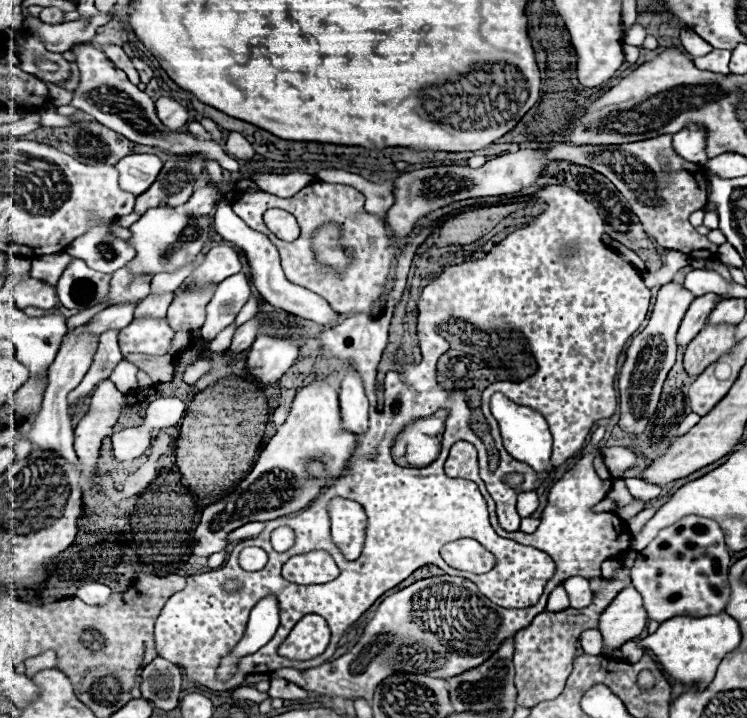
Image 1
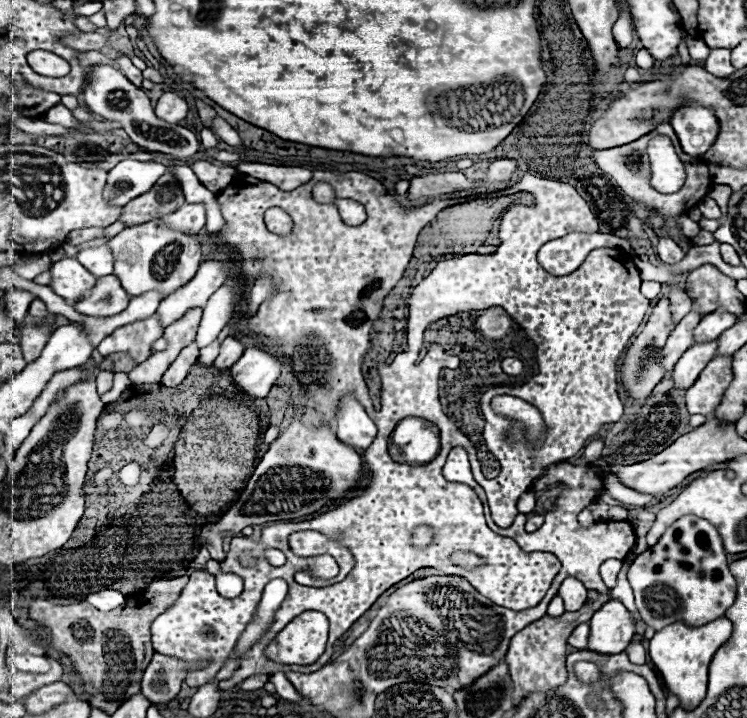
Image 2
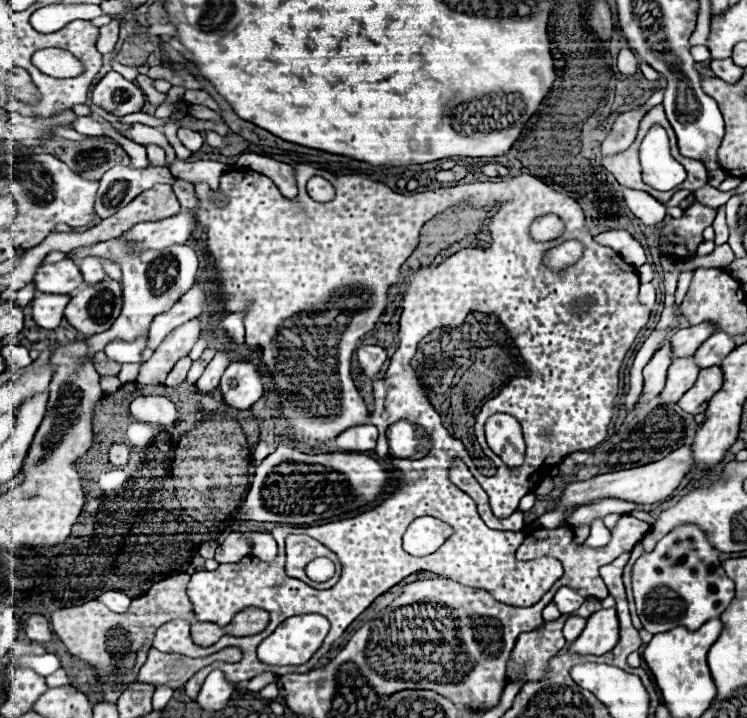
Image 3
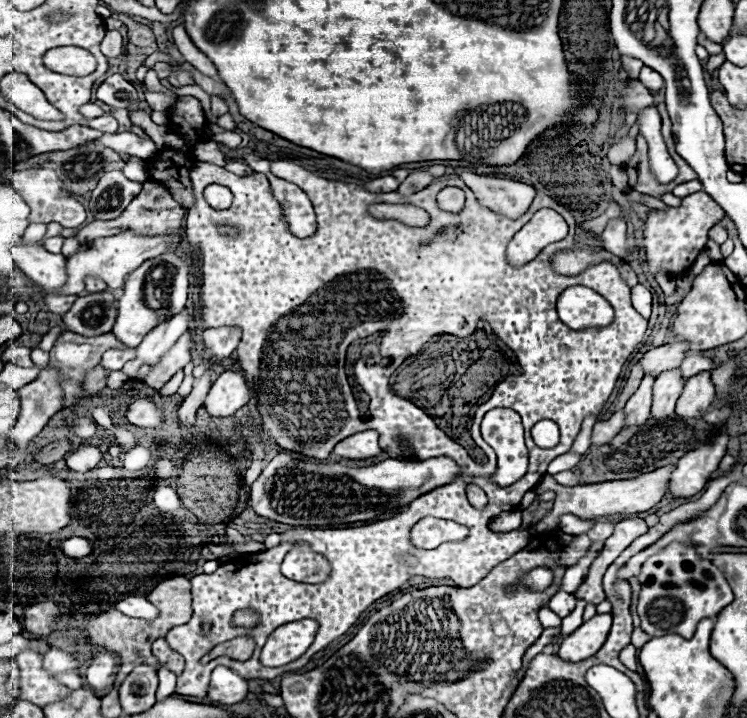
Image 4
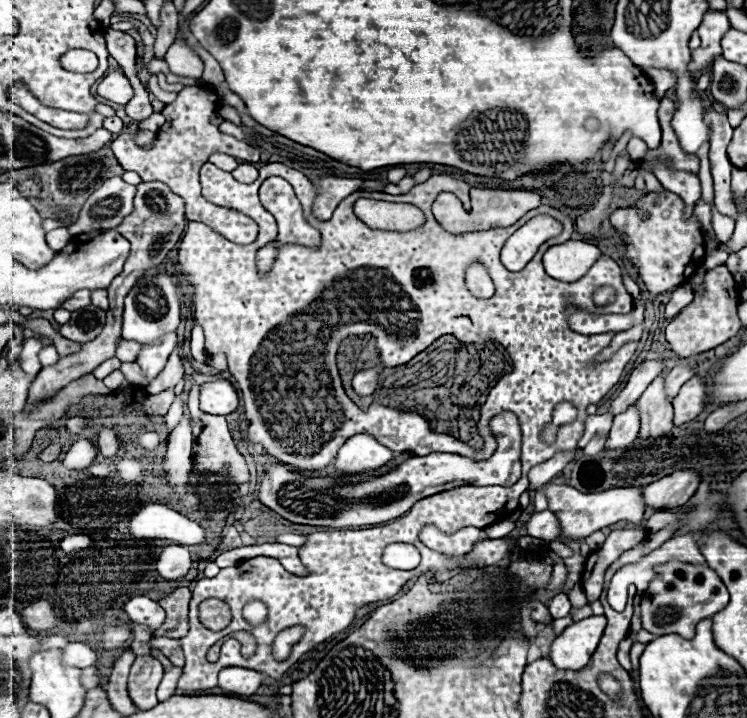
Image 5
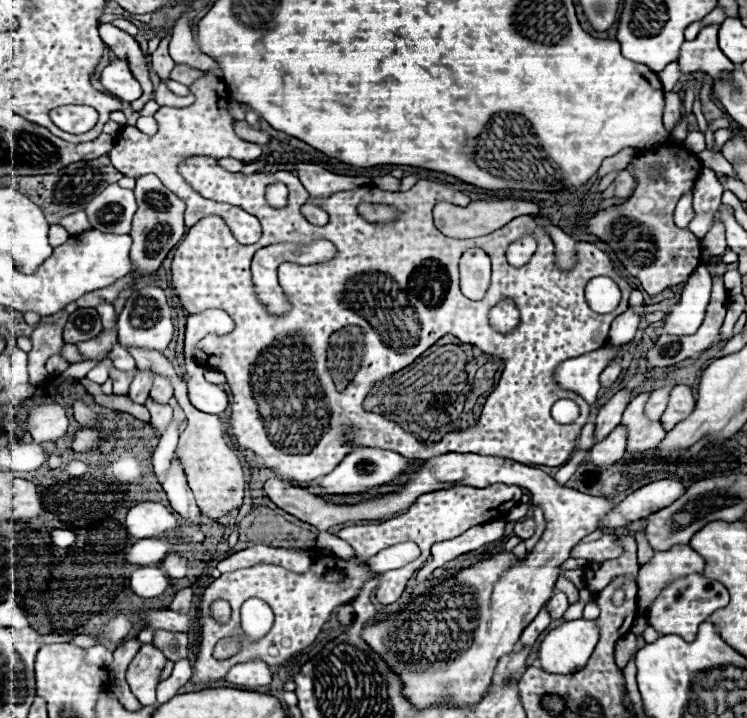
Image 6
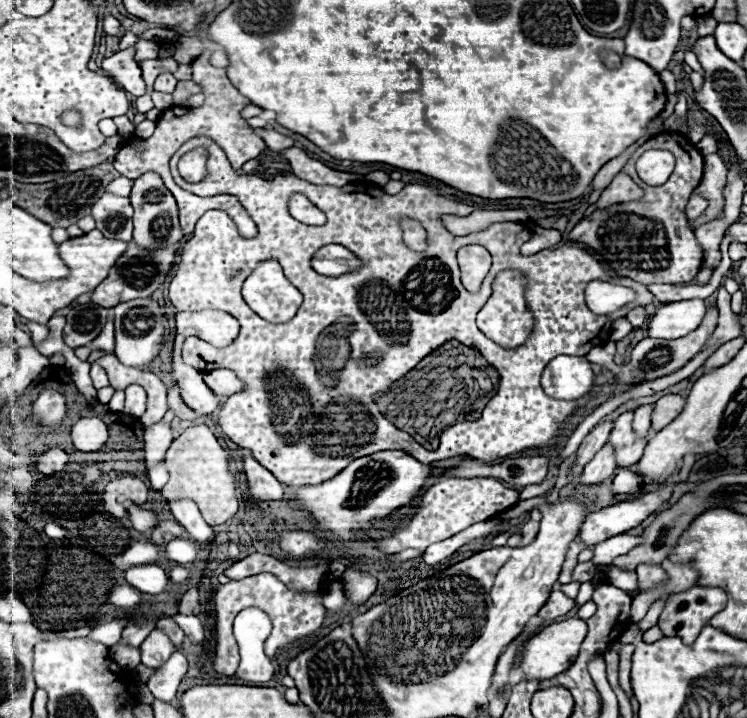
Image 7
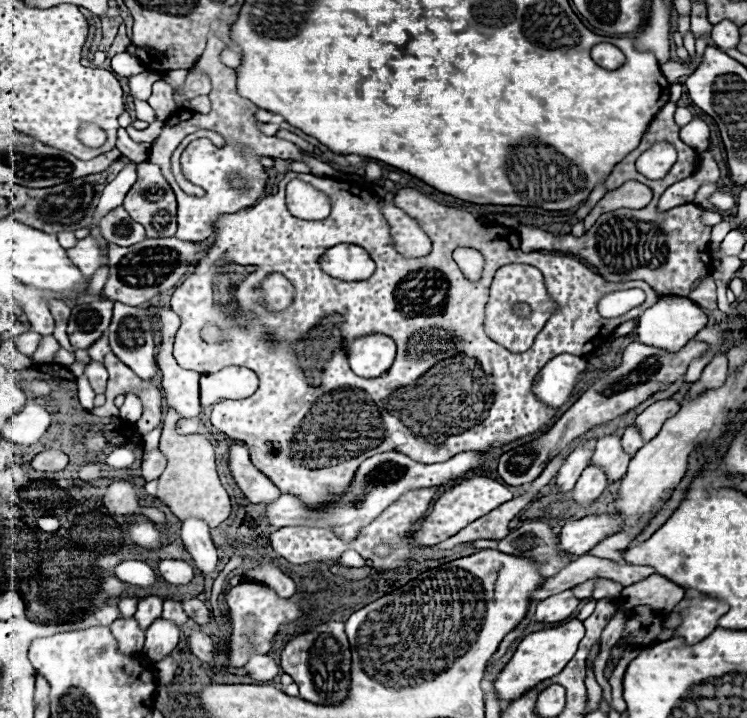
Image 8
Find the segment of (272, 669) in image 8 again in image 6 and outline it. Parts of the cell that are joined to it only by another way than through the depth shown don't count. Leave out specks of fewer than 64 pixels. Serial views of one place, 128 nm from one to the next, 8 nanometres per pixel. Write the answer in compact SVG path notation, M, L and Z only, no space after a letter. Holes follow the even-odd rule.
M252 598L242 604L240 622L242 622L240 628L248 640L260 640L260 636L266 636L270 632L274 614L266 602ZM248 660L248 662L242 662L242 664L236 664L228 676L226 676L228 682L234 682L234 684L242 684L242 686L266 686L272 682L272 672L270 672L270 666L264 664L262 660Z

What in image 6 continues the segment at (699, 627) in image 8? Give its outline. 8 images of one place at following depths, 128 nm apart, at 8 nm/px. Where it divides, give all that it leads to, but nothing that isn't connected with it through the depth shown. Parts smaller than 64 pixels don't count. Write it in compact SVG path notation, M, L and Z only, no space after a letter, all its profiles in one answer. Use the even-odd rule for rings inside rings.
M690 574L684 578L678 578L670 582L662 594L654 600L654 604L648 610L650 624L662 634L676 634L682 636L686 642L692 642L696 638L698 626L716 610L724 608L728 604L728 590L710 578L704 578L702 574Z

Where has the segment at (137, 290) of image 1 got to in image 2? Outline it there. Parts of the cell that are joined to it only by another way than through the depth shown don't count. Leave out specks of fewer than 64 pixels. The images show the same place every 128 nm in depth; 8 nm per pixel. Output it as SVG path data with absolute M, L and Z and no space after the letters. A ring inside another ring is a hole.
M110 274L98 278L96 286L78 302L74 302L74 310L86 316L106 318L106 316L120 314L128 306L128 302L130 296L124 290L120 290L120 280L114 274Z

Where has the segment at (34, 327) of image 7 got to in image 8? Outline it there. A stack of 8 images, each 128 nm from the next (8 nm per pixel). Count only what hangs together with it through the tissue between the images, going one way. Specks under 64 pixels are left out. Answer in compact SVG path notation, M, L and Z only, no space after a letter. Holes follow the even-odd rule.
M42 336L42 342L40 346L36 348L36 352L32 354L34 360L38 362L46 362L46 364L54 364L54 354L58 352L58 344L54 340L54 336Z

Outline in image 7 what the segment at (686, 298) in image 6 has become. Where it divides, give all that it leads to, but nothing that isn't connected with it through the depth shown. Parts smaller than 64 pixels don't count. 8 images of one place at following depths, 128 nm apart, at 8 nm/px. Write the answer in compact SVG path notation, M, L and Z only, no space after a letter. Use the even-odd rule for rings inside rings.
M700 298L662 304L648 320L648 336L662 340L678 340L688 332L696 330L704 314L706 306Z

